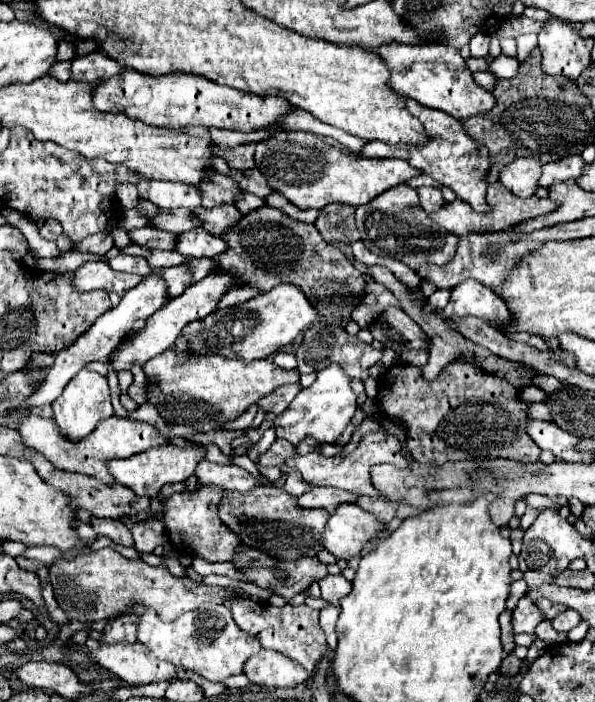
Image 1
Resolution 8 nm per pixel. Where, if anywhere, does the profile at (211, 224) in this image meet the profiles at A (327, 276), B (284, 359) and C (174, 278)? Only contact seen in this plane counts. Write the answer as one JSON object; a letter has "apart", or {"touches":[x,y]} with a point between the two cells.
{"A":{"touches":[233,227]},"B":"apart","C":"apart"}

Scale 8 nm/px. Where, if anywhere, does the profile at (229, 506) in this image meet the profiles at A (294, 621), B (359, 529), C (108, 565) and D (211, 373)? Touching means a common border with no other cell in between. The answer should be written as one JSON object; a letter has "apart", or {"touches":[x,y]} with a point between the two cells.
{"A":"apart","B":{"touches":[323,532]},"C":"apart","D":"apart"}

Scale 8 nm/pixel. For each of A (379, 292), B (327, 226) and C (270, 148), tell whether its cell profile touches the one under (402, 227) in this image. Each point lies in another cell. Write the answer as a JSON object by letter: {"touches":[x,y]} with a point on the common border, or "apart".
{"A":"apart","B":{"touches":[356,224]},"C":{"touches":[380,194]}}

